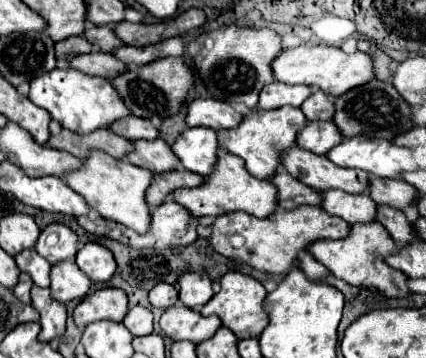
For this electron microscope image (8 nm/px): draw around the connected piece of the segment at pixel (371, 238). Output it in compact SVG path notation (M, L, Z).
M354 223L350 227L348 237L330 241L330 239L320 239L312 245L306 247L310 255L314 255L316 261L320 261L334 277L354 285L354 287L364 287L364 289L378 289L384 291L386 297L406 297L410 291L406 287L406 275L402 271L396 271L394 267L388 267L384 261L392 251L396 251L396 243L388 235L388 231L378 223Z

